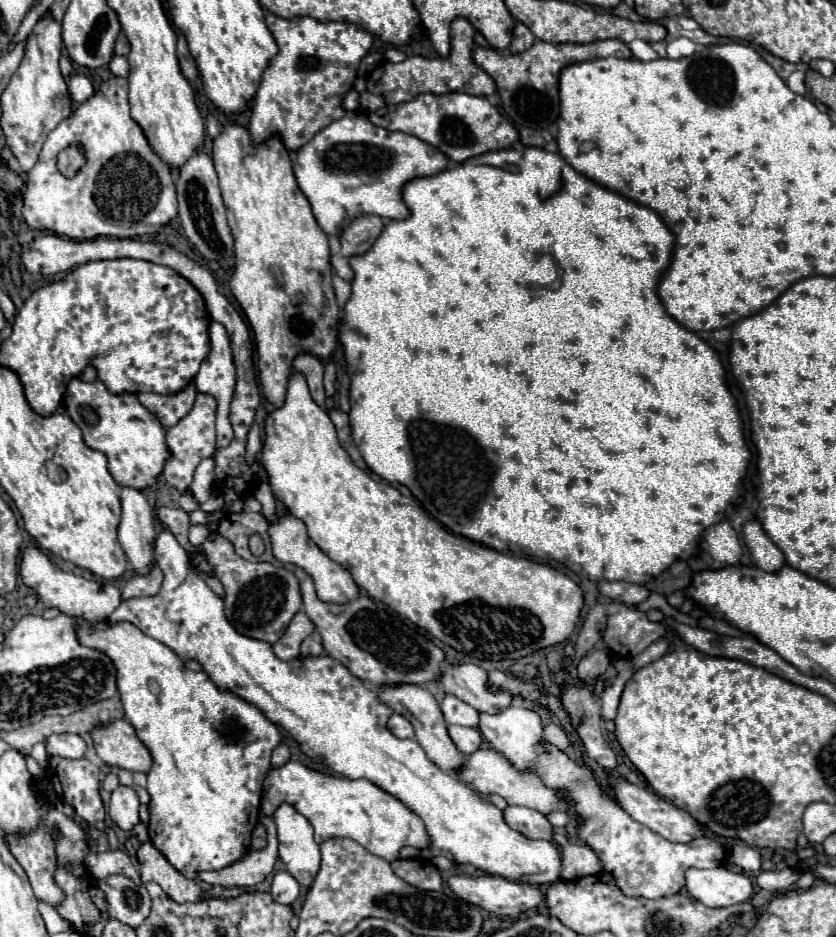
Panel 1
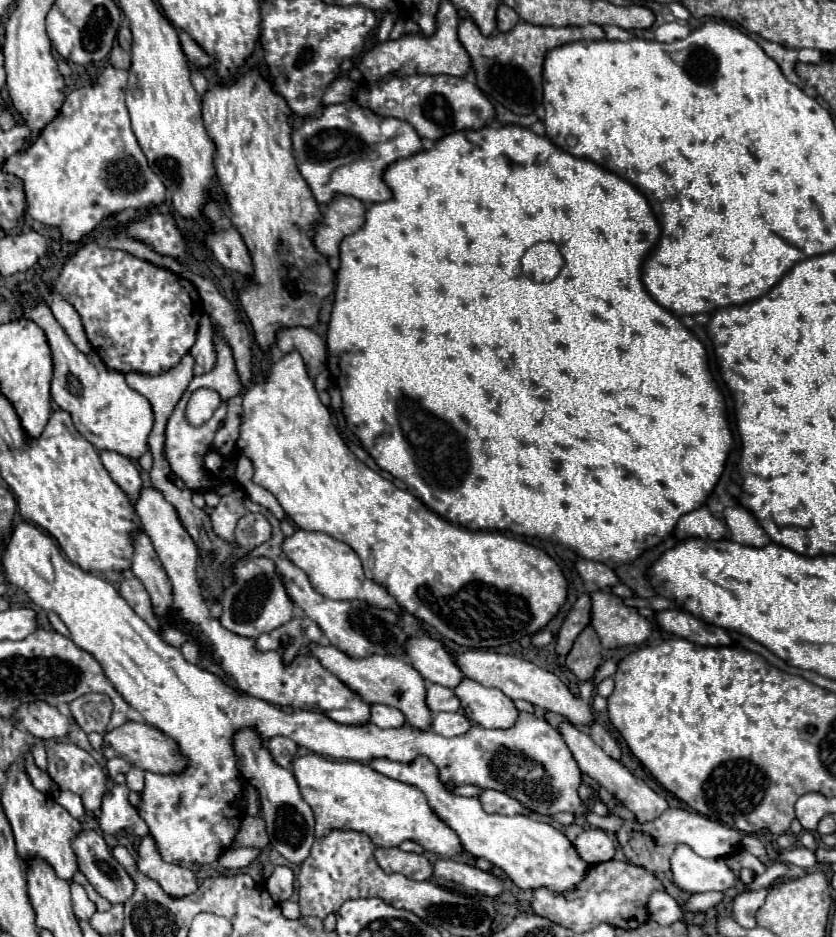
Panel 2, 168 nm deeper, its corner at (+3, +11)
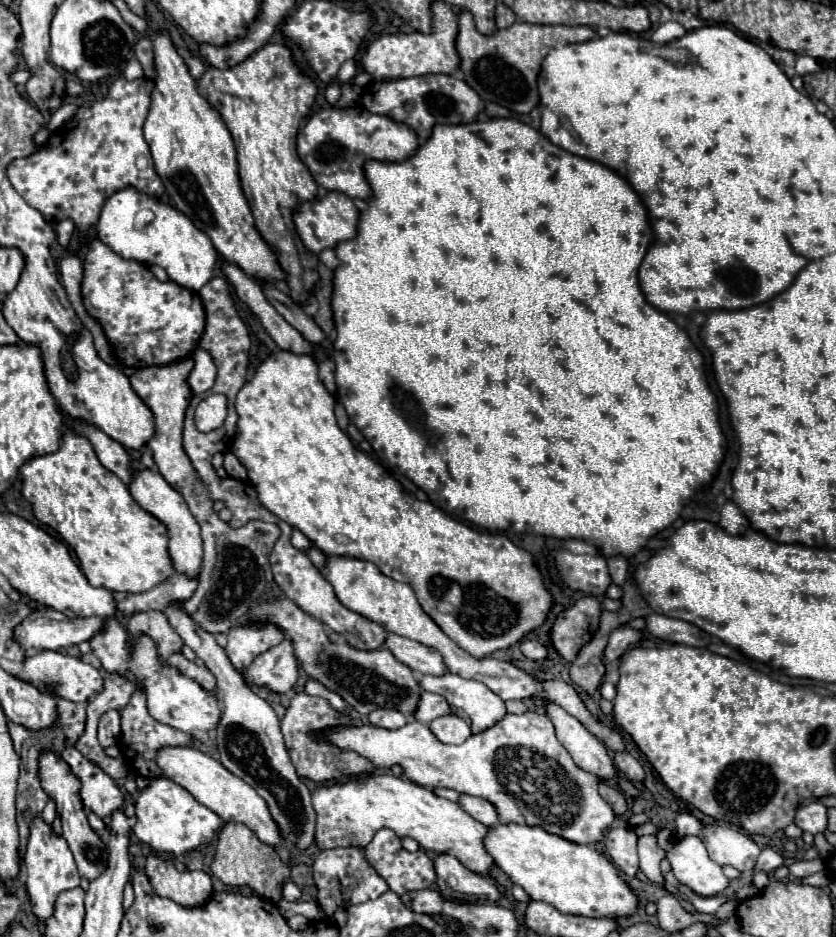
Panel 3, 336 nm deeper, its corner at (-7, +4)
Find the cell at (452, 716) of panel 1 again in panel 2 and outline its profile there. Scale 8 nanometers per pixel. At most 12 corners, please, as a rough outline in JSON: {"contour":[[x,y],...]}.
{"contour":[[429,685],[425,703],[431,713],[459,711],[453,689]]}

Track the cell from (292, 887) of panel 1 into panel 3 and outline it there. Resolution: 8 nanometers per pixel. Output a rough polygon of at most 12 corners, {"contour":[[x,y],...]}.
{"contour":[[291,880],[283,886],[283,898],[301,900],[301,890]]}

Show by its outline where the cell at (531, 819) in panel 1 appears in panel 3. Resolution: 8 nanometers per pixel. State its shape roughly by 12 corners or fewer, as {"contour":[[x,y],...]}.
{"contour":[[461,796],[459,806],[485,826],[495,826],[499,814],[491,802]]}

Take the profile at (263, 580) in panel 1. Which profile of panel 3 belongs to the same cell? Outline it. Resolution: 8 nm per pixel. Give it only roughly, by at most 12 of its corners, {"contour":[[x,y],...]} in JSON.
{"contour":[[273,622],[227,632],[225,652],[237,670],[277,646],[285,634]]}

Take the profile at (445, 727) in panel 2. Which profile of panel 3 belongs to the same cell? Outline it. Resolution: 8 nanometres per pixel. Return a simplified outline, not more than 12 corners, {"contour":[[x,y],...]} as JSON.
{"contour":[[455,714],[429,728],[445,744],[463,744],[471,726]]}

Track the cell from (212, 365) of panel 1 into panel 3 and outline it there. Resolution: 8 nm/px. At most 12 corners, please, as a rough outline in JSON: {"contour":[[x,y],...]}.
{"contour":[[197,348],[195,368],[189,374],[193,394],[215,384],[217,370],[211,354]]}

